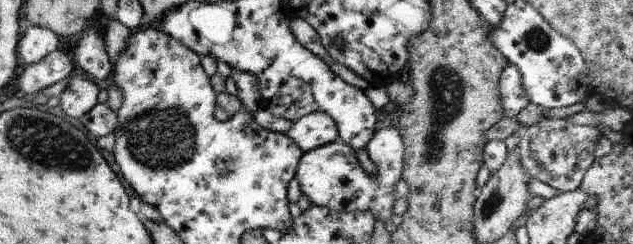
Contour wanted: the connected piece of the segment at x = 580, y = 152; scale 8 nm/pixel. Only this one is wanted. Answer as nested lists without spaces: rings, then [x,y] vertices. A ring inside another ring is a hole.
[[[545,119],[522,131],[517,149],[521,154],[521,164],[533,179],[565,193],[580,188],[585,172],[595,160],[596,140],[603,137],[598,126],[576,125],[567,119]]]

